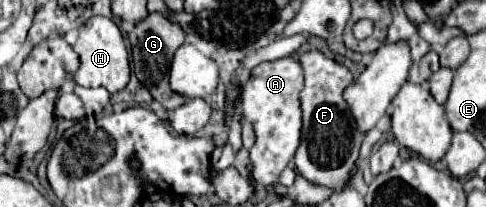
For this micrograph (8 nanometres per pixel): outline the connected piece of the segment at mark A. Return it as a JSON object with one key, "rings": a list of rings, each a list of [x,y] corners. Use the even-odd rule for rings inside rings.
{"rings":[[[292,56],[262,62],[252,70],[250,80],[242,92],[242,116],[254,126],[256,144],[250,148],[250,158],[254,164],[252,178],[258,184],[270,186],[278,182],[280,172],[294,158],[302,134],[302,108],[300,90],[304,88],[304,72],[298,60]]]}

